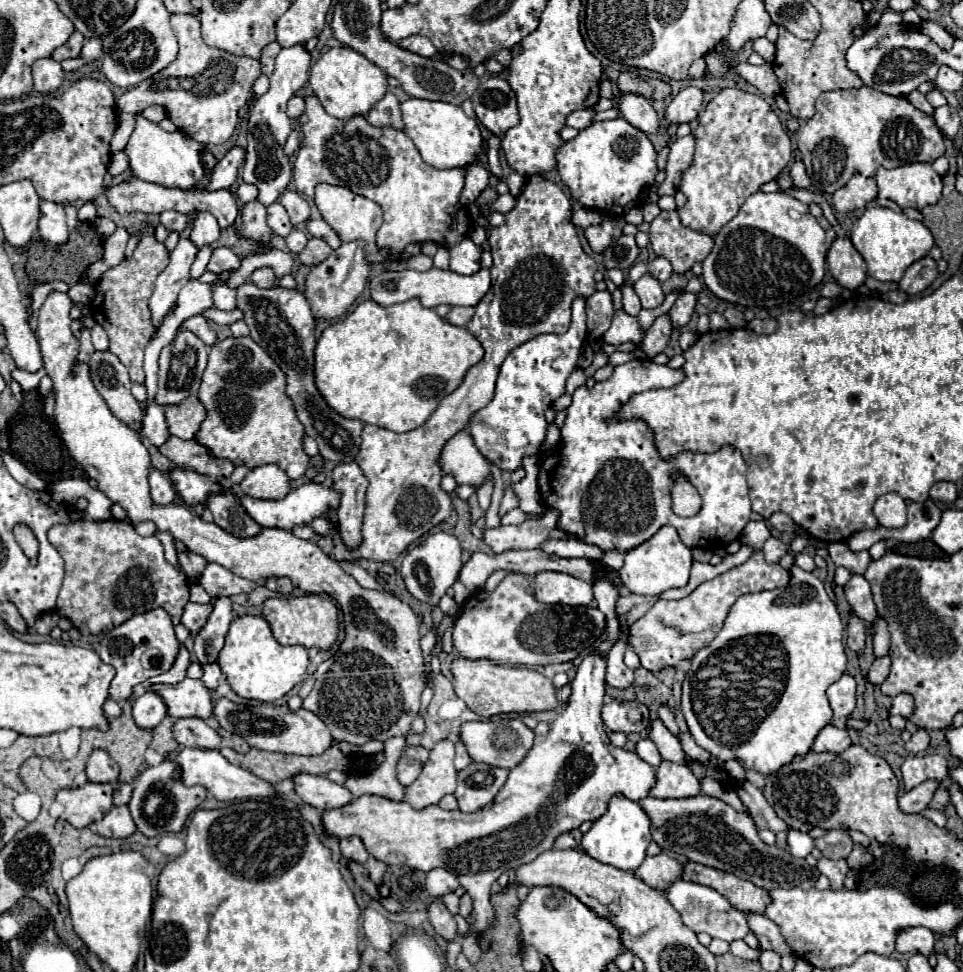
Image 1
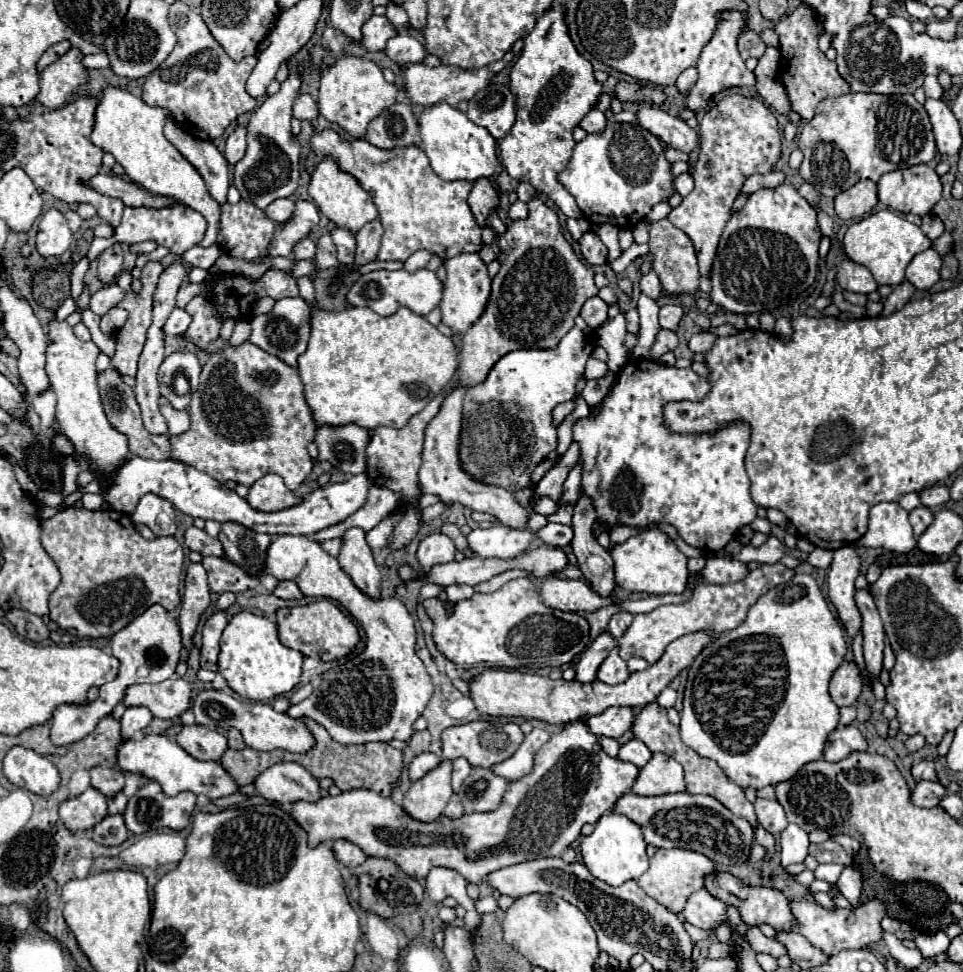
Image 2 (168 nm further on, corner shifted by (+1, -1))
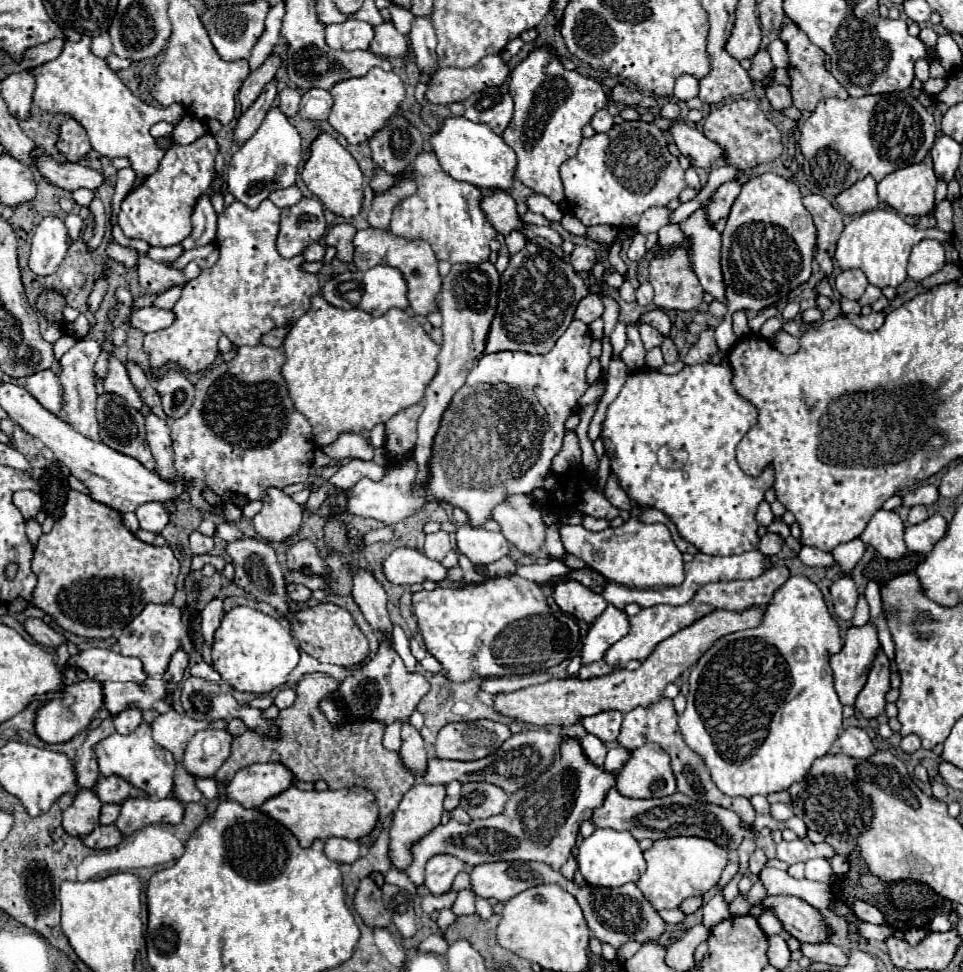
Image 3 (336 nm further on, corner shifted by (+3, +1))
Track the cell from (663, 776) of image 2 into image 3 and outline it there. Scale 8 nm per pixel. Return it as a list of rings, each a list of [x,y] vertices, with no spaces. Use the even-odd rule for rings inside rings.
[[[657,744],[631,750],[615,782],[615,788],[627,798],[663,798],[677,792],[669,756]]]

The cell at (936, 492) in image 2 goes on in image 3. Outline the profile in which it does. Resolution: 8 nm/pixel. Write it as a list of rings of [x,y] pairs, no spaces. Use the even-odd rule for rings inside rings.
[[[919,486],[919,488],[915,488],[915,490],[909,490],[905,496],[903,496],[903,504],[901,506],[907,506],[907,508],[913,508],[913,506],[917,506],[917,504],[925,504],[925,506],[929,506],[929,504],[933,504],[933,502],[937,502],[937,498],[939,498],[939,490],[937,490],[937,486]]]

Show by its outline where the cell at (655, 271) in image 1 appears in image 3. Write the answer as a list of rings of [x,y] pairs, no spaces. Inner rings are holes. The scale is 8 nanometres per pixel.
[[[645,282],[645,284],[641,284],[637,288],[637,304],[639,306],[647,306],[651,302],[653,302],[653,286],[649,282]]]

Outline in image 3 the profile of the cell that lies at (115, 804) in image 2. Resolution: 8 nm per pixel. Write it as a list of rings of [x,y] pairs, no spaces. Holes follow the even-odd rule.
[[[103,804],[99,824],[115,824],[115,820],[119,816],[119,810],[121,810],[119,804]]]

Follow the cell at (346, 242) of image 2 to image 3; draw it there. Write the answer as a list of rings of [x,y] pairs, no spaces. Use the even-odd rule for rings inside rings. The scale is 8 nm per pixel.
[[[365,228],[355,234],[353,244],[355,244],[353,262],[361,272],[365,272],[377,264],[387,264],[387,266],[397,268],[407,282],[407,288],[409,288],[407,300],[409,300],[411,310],[417,316],[429,316],[429,314],[437,312],[437,306],[439,306],[437,296],[441,292],[441,276],[437,272],[437,258],[425,240],[405,240],[403,236],[393,236],[389,230]]]

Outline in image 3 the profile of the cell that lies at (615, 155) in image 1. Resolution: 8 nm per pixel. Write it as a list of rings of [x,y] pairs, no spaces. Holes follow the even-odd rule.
[[[623,122],[615,124],[605,134],[583,138],[579,152],[561,166],[561,182],[565,188],[565,198],[569,202],[567,206],[575,218],[579,218],[585,226],[609,224],[615,228],[635,228],[647,208],[667,206],[687,188],[685,172],[679,166],[679,160],[667,150],[663,132],[649,122]]]

